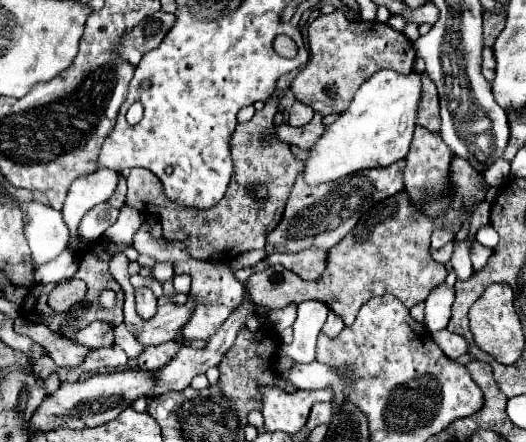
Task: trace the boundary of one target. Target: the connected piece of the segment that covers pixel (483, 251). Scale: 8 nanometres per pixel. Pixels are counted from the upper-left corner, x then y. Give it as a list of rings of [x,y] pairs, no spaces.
[[[472,242],[470,258],[472,258],[472,266],[474,266],[474,270],[482,270],[482,266],[486,266],[486,260],[490,260],[490,254],[492,254],[490,248],[482,246],[480,242]]]

